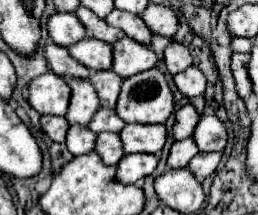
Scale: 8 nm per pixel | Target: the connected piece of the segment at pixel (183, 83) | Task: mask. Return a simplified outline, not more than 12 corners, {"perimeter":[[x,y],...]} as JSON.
{"perimeter":[[196,66],[174,76],[178,92],[186,98],[206,90],[206,78]]}

